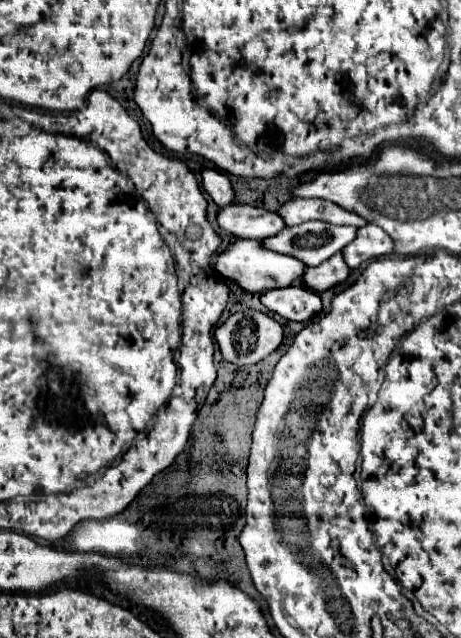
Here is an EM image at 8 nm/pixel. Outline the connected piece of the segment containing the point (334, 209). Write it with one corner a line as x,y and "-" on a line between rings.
293,198
281,206
279,216
285,220
287,226
303,224
307,220
323,220
323,222
331,222
337,226
345,224
345,226
355,226
355,228
365,226
365,218
361,218
359,214
353,214
351,210
345,210
321,198

